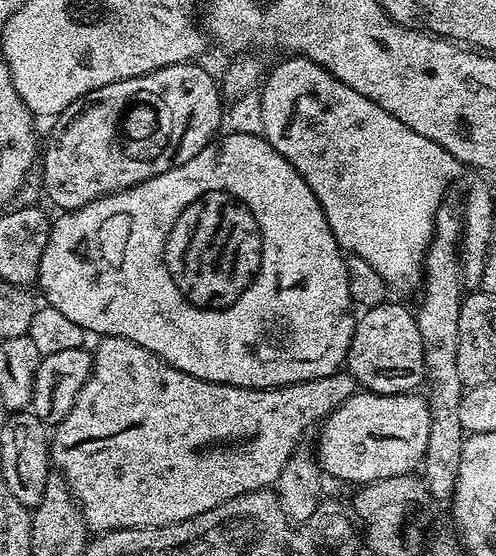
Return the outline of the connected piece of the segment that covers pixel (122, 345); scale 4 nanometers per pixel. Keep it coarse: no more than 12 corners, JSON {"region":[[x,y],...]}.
{"region":[[119,337],[53,430],[91,534],[277,486],[339,371],[196,379]]}

